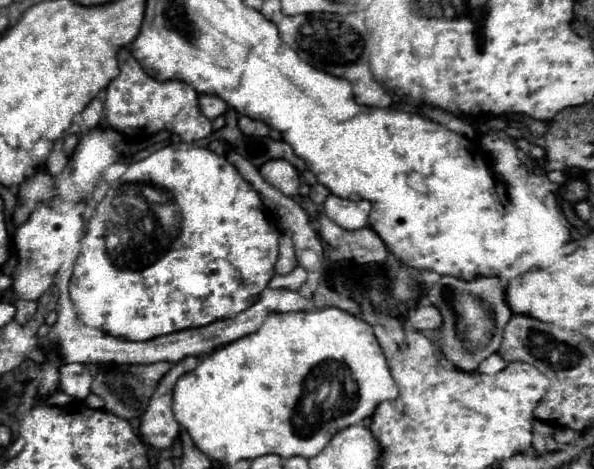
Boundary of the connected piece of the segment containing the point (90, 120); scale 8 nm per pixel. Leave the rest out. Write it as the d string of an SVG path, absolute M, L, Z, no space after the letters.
M99 92L91 100L91 104L81 112L81 118L83 118L87 128L97 128L97 124L101 120L101 114L103 114L103 98L105 98L105 92Z

